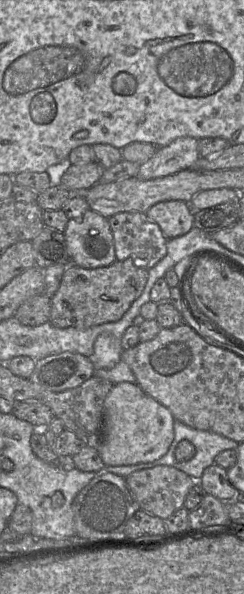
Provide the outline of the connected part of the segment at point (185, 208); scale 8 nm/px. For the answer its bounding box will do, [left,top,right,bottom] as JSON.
[145,200,196,239]

